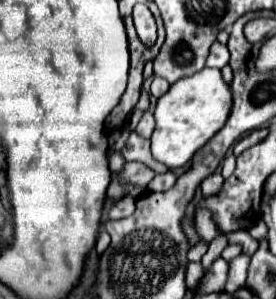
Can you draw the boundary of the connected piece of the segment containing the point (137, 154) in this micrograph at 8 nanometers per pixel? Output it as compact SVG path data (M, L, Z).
M132 133L132 135L128 137L128 141L126 141L124 149L122 149L122 155L124 155L126 161L140 161L140 163L148 165L150 169L154 169L156 173L168 171L168 167L166 167L164 163L160 163L160 161L156 161L156 159L152 157L152 153L150 153L150 141L138 137L136 133Z

